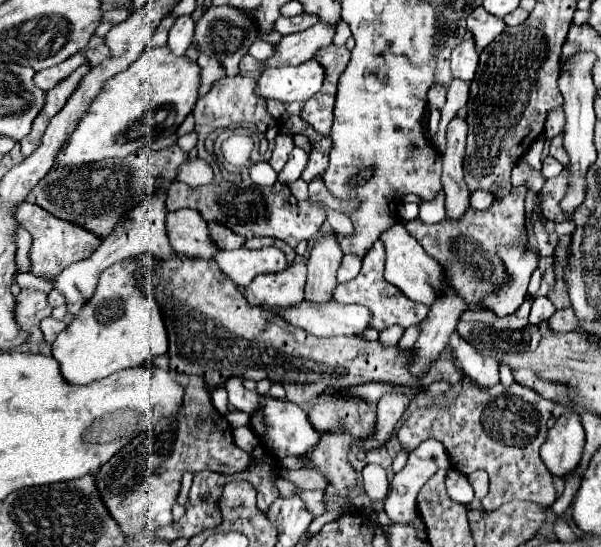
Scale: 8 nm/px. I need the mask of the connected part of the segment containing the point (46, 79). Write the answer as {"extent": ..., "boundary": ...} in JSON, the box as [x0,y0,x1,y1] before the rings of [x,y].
{"extent":[35,53,87,91],"boundary":[[[81,53],[71,55],[67,61],[51,67],[51,69],[43,69],[35,75],[35,85],[43,91],[49,91],[51,87],[55,87],[57,83],[61,83],[63,79],[67,79],[67,75],[71,75],[75,69],[79,69],[81,65],[85,65],[87,59]]]}

